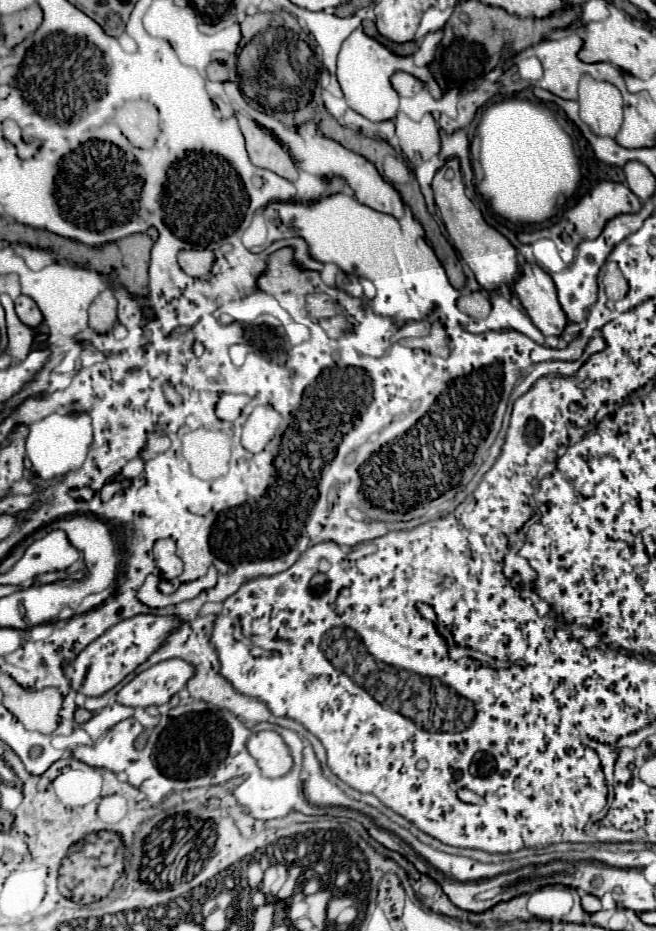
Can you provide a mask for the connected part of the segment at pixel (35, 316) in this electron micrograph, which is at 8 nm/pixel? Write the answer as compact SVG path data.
M19 295L19 297L15 299L15 311L17 311L19 319L21 319L27 327L31 327L31 329L39 329L39 327L41 327L43 315L41 315L39 307L35 305L35 301L33 301L31 297Z

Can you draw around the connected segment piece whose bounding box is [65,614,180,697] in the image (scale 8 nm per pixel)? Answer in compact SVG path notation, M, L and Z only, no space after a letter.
M140 614L107 629L101 637L87 645L87 649L83 649L79 657L65 665L65 673L69 681L73 681L73 689L91 697L107 693L117 683L121 683L125 675L133 673L141 663L145 663L149 656L163 645L168 634L179 625L180 620L176 616Z

